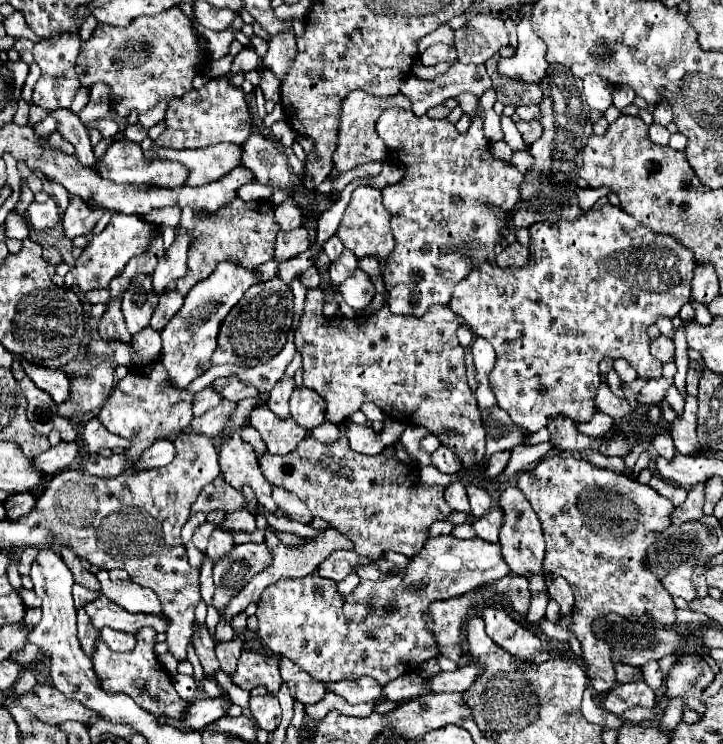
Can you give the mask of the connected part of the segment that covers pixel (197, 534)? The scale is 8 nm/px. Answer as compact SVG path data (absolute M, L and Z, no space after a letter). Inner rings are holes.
M202 523L202 525L194 531L192 541L194 541L194 545L196 545L200 551L204 551L204 549L206 549L206 543L208 543L210 533L212 533L212 523Z

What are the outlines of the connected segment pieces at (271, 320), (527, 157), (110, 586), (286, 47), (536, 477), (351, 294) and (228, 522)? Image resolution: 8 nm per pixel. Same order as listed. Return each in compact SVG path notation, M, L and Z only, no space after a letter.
M274 277L266 283L250 287L244 297L232 307L218 333L218 347L212 355L212 365L236 363L256 367L274 359L286 345L286 335L292 329L294 319L294 297L290 287Z
M514 151L514 153L512 153L510 165L516 167L518 171L526 173L526 171L532 167L532 163L534 163L534 159L532 159L532 155L530 155L528 151Z
M100 571L98 581L102 585L102 595L106 595L118 607L130 613L156 613L160 615L160 601L154 591L140 587L130 581L112 581L108 571Z
M288 25L288 31L284 31L280 35L274 35L270 39L270 49L262 57L260 71L266 69L266 71L274 73L278 79L284 79L290 71L294 55L296 55L296 39L294 39L292 29Z
M558 455L540 459L534 469L524 471L518 477L516 487L526 495L532 509L536 511L542 533L546 539L546 557L544 557L544 569L556 575L562 575L572 591L574 591L574 635L580 641L582 657L585 660L585 669L588 679L592 681L592 689L598 693L604 693L610 683L616 681L616 673L611 660L612 646L602 639L596 639L592 632L592 622L598 619L598 615L618 613L622 617L642 617L648 615L650 621L660 625L674 625L674 603L672 597L666 593L658 577L644 567L644 555L646 549L658 539L658 535L670 525L670 513L674 511L674 505L658 495L652 487L640 485L636 479L624 477L622 473L596 467L584 459L562 459Z
M357 267L353 276L348 277L344 281L344 285L340 287L340 293L342 293L344 301L350 307L354 307L356 311L362 311L372 301L374 283L372 283L372 279L364 271Z
M236 511L236 513L228 513L226 519L222 521L224 527L228 527L228 531L254 531L256 529L256 521L254 515L250 515L248 511Z

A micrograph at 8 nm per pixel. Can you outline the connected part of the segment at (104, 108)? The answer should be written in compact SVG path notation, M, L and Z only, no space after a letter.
M96 83L92 89L90 89L90 103L78 113L80 121L84 125L88 123L94 123L102 117L108 117L110 113L110 101L108 101L108 85L104 83Z

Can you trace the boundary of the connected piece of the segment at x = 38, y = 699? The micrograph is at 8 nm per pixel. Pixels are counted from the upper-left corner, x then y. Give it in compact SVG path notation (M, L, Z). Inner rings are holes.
M38 683L30 695L24 695L20 707L26 707L36 719L50 725L60 725L68 719L88 723L98 717L94 711L88 711L82 703L66 699L56 687L42 683Z

